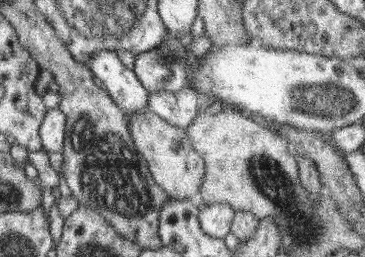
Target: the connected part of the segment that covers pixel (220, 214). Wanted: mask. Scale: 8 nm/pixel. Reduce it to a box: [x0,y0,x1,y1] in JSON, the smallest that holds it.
[199,203,235,239]

